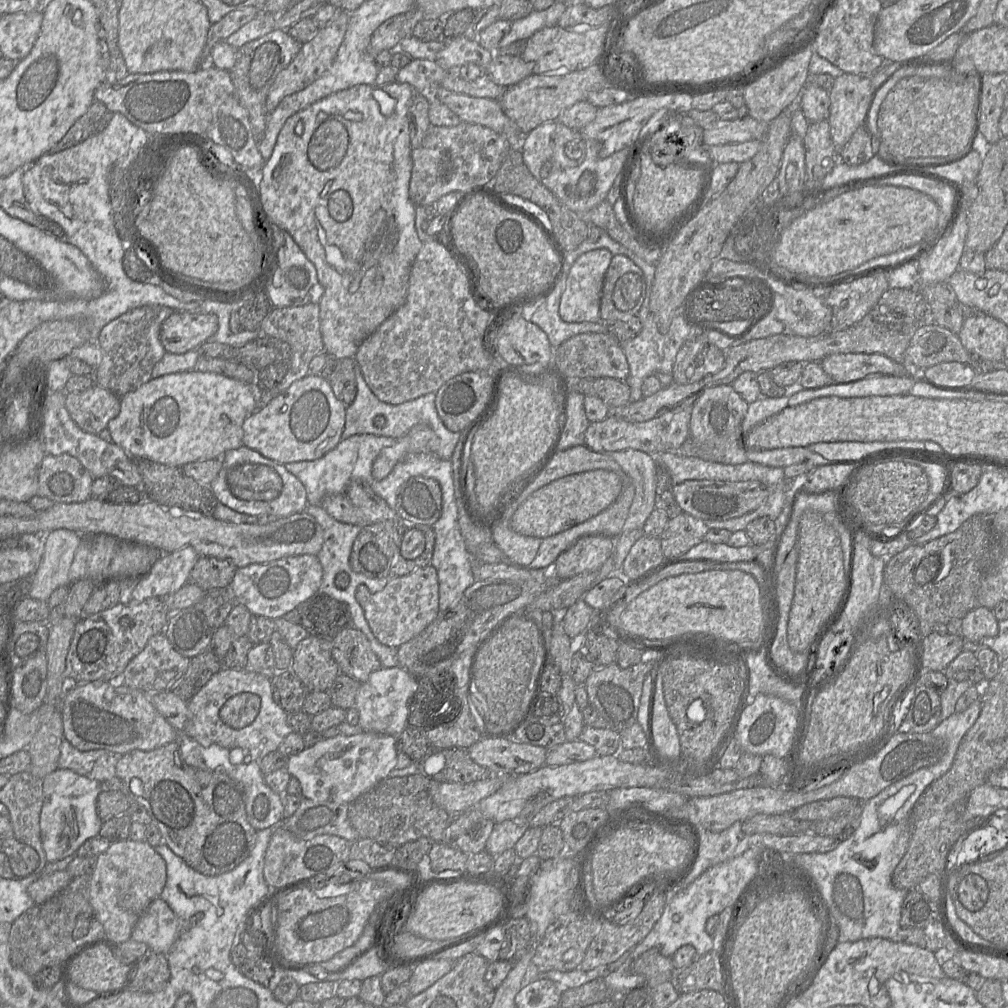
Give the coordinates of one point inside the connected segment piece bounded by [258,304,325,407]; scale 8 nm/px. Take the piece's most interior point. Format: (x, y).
(299, 326)

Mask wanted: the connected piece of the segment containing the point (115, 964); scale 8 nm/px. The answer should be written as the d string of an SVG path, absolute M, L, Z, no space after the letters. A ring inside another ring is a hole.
M100 945L85 951L71 965L72 980L80 987L107 993L121 990L127 980L127 967L109 947Z

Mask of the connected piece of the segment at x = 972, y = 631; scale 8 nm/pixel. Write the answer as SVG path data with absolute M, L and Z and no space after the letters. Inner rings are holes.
M976 606L962 618L961 636L965 640L977 642L998 633L998 620L991 609Z

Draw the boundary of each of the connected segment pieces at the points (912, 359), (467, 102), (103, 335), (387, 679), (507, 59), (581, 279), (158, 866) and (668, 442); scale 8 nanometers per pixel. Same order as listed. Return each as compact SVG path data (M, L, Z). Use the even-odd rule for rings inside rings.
M924 321L913 329L912 337L902 362L905 367L910 369L910 375L917 374L917 377L921 378L920 373L924 369L941 362L952 361L971 366L976 374L986 373L998 367L998 364L990 363L967 350L956 334L933 321Z
M440 88L437 90L437 98L459 116L462 122L490 128L504 136L511 149L522 152L522 140L527 133L523 133L504 113L498 100L442 91Z
M146 305L131 309L105 325L98 336L102 361L95 372L96 385L121 398L150 381L154 366L166 353L160 340L161 325L174 312L167 306Z
M380 667L361 683L355 698L355 707L359 711L359 726L363 732L377 733L397 737L408 725L410 699L418 688L416 677L402 667Z
M495 54L491 64L484 71L496 84L509 87L534 73L534 63L526 62L520 56Z
M595 249L580 255L573 263L566 279L565 290L561 295L559 315L568 323L599 322L600 300L604 277L613 254L608 249Z
M127 839L111 843L105 852L96 857L96 866L90 875L89 887L89 902L104 927L105 936L118 943L131 939L135 925L151 902L160 897L166 880L166 862L147 842Z
M684 409L639 423L625 421L613 413L602 421L589 424L585 431L584 445L598 453L612 453L625 449L639 450L649 455L668 451L679 452L679 448L690 438L690 417L691 409Z

